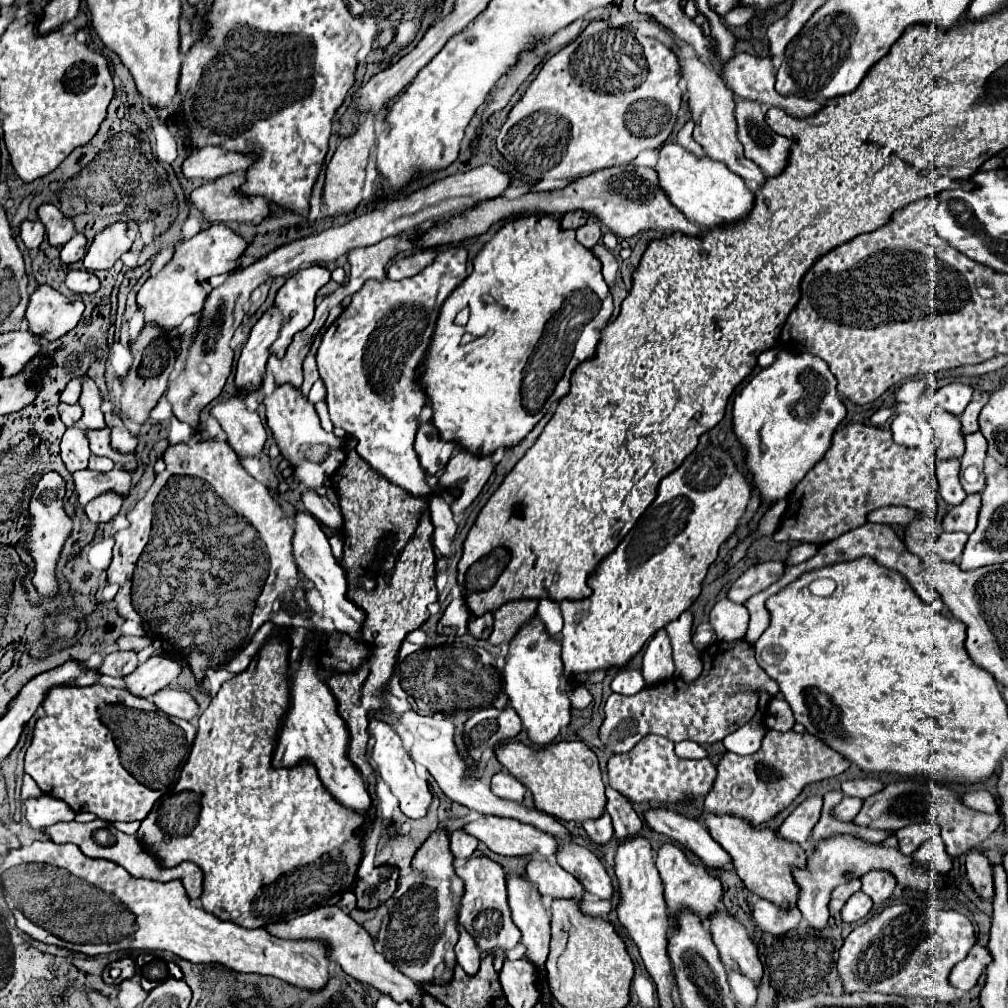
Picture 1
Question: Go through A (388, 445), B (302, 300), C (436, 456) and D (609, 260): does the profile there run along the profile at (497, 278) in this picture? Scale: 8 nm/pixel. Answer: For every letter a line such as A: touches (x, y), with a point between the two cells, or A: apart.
A: touches (431, 339)
B: apart
C: touches (443, 439)
D: touches (601, 267)

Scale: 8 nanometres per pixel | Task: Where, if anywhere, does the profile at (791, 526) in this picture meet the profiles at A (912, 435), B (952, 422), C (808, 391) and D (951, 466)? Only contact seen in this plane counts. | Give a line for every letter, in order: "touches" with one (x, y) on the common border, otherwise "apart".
A: touches (894, 440)
B: touches (934, 451)
C: touches (815, 463)
D: touches (936, 475)

